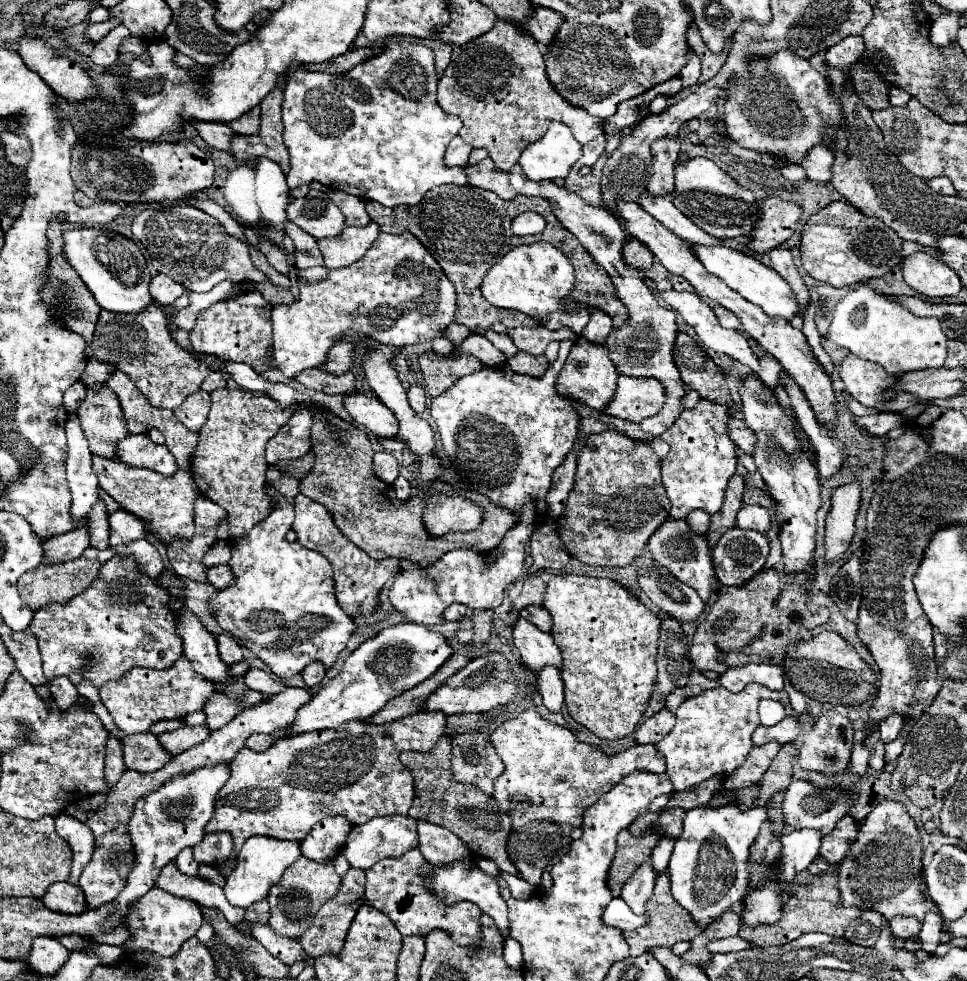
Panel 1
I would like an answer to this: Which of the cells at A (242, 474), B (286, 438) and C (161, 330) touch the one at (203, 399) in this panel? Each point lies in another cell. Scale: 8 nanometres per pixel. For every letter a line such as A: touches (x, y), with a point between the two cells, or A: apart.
A: touches (207, 414)
B: apart
C: touches (185, 398)

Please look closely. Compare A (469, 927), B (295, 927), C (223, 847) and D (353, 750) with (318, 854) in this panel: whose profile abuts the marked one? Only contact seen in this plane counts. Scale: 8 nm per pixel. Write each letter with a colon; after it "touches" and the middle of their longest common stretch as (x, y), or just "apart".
A: apart
B: touches (313, 860)
C: apart
D: touches (326, 817)

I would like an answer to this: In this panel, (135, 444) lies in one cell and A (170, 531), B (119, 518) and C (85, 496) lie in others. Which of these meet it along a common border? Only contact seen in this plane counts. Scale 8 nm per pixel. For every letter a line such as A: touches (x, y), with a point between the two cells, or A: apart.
A: touches (146, 468)
B: apart
C: apart

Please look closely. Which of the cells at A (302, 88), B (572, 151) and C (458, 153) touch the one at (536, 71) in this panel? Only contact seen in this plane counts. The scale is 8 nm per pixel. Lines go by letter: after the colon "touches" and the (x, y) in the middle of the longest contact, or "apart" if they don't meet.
A: touches (445, 111)
B: touches (546, 131)
C: touches (465, 141)

